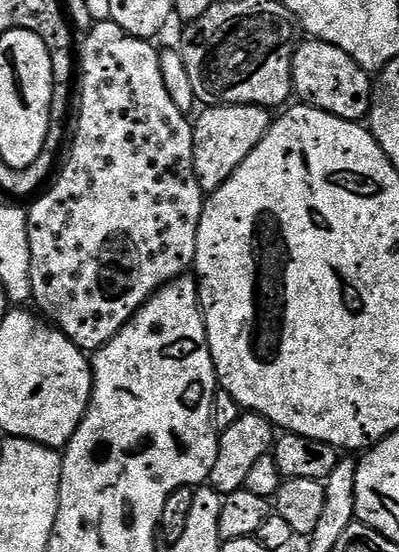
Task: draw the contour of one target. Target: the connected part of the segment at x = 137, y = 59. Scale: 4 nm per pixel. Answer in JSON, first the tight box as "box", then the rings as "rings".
{"box":[27,19,206,351],"rings":[[[110,19],[95,22],[85,37],[87,37],[86,43],[84,45],[83,42],[80,49],[81,109],[76,125],[76,138],[73,141],[71,138],[70,141],[72,154],[69,155],[68,162],[66,162],[66,157],[58,176],[51,182],[50,188],[41,192],[31,202],[31,204],[33,203],[32,209],[29,208],[27,214],[28,234],[32,244],[30,247],[32,301],[41,310],[36,309],[59,329],[61,334],[73,341],[77,348],[83,351],[95,351],[106,343],[110,343],[122,331],[124,325],[128,324],[136,313],[147,304],[148,298],[153,297],[163,285],[185,276],[195,266],[196,252],[198,251],[198,223],[202,219],[206,194],[198,183],[198,175],[194,171],[194,135],[192,134],[194,125],[189,116],[178,109],[164,83],[159,48],[156,49],[153,46],[155,44],[145,38],[130,35]]]}

